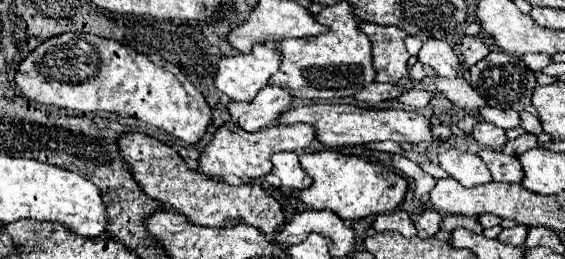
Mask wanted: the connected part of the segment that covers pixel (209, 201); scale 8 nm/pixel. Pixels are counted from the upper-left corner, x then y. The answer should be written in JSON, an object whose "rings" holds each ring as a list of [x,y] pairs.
{"rings":[[[144,133],[120,135],[118,145],[144,193],[160,201],[164,207],[174,207],[176,211],[184,213],[196,225],[232,227],[236,223],[248,223],[260,229],[264,235],[274,235],[284,225],[286,217],[282,205],[260,185],[230,185],[226,181],[212,181],[210,177],[192,171],[172,147]]]}

